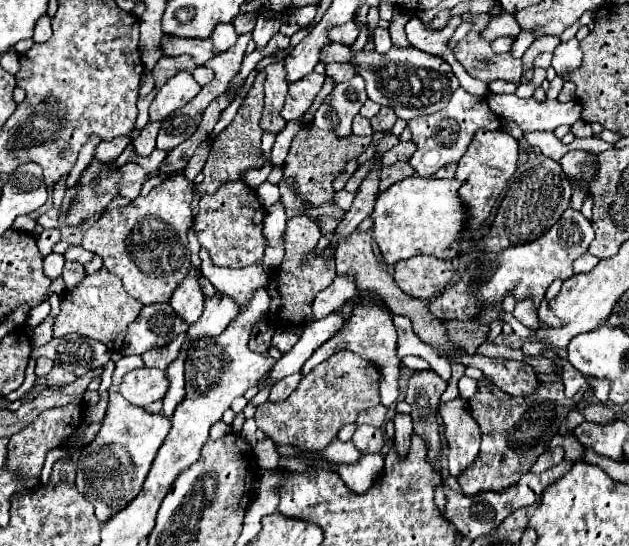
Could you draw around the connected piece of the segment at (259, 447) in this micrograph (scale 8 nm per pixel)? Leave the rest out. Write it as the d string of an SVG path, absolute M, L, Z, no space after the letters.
M268 435L254 445L254 455L256 455L258 467L262 467L262 469L266 469L266 471L276 469L278 459L280 459L280 455L278 455L278 445L276 445L272 439L268 439Z

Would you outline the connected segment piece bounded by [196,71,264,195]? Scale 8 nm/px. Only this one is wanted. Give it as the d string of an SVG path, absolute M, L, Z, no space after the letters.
M264 71L254 75L252 89L248 91L242 107L238 109L234 121L220 133L212 147L210 147L210 157L202 169L204 181L196 185L196 189L206 195L206 193L216 193L216 189L228 181L238 181L240 175L250 169L250 167L262 167L264 157L260 153L260 139L262 139L262 129L260 129L260 115L264 109Z

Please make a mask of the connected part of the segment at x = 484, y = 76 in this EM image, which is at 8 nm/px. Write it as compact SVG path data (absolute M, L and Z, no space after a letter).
M465 12L462 14L462 19L470 21L472 29L464 39L452 47L452 53L456 61L464 65L468 75L486 85L496 79L518 83L522 79L522 59L514 59L512 53L502 53L502 55L493 53L491 42L481 37L480 33L492 21L492 17L488 13L473 15Z

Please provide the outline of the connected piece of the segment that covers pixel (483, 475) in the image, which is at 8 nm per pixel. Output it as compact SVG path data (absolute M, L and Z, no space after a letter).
M486 379L478 381L478 393L468 401L468 407L482 431L482 447L474 463L458 475L462 493L476 495L480 491L504 491L516 485L516 481L520 481L520 477L536 463L540 453L548 449L552 437L558 435L558 427L566 419L568 411L572 411L582 399L584 393L568 399L562 383L542 383L528 397L500 399L492 393Z

